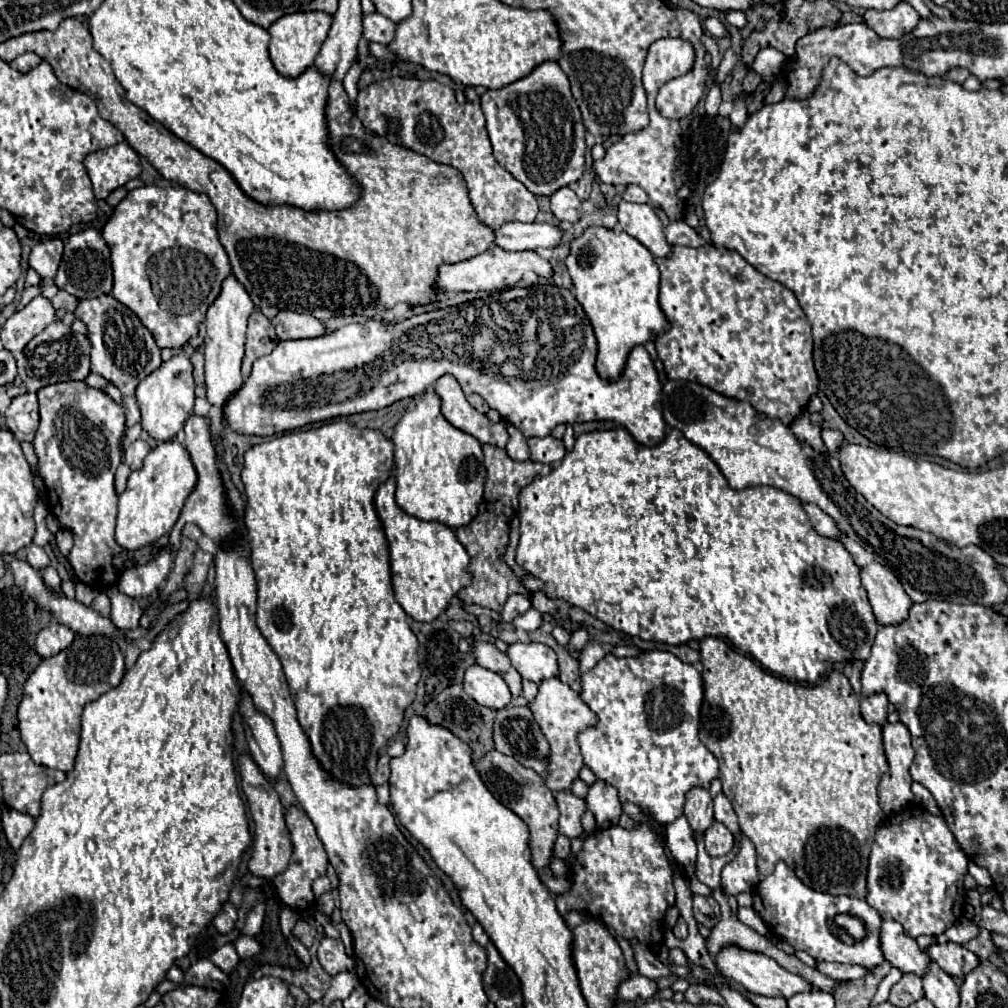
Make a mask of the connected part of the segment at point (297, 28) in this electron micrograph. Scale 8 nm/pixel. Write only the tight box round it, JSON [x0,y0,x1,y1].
[268,12,332,78]

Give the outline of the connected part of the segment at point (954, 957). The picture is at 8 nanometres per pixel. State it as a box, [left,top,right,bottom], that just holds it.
[928,942,980,976]

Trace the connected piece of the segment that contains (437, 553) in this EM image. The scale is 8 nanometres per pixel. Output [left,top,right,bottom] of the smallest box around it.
[374,478,472,622]

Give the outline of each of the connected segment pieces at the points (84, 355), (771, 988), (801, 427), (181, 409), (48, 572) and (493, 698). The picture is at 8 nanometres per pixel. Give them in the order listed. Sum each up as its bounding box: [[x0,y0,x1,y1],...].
[[16,320,90,392],[716,946,816,998],[790,410,826,452],[136,352,194,440],[41,566,64,596],[464,664,510,708]]

